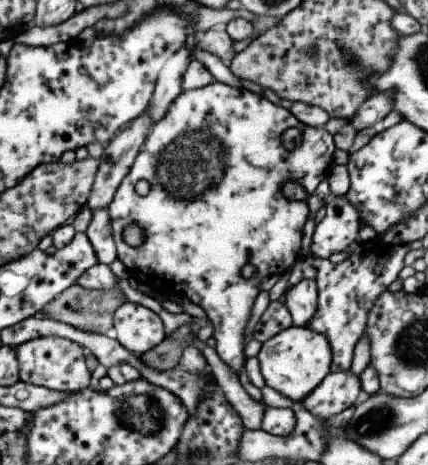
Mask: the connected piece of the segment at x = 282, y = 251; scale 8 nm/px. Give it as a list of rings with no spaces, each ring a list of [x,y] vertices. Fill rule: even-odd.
[[[213,82],[203,88],[186,90],[181,92],[180,96],[174,100],[174,104],[170,106],[170,110],[166,110],[166,116],[162,120],[158,120],[156,124],[150,127],[144,142],[141,144],[140,150],[136,153],[132,164],[130,165],[128,174],[122,178],[120,186],[114,192],[112,202],[107,206],[107,213],[109,216],[112,238],[115,244],[116,259],[118,259],[126,268],[128,276],[134,278],[142,285],[146,285],[151,290],[158,290],[158,292],[169,293],[171,295],[180,296],[188,299],[192,304],[200,307],[206,314],[206,318],[213,325],[212,337],[216,341],[216,347],[213,349],[216,355],[236,376],[240,372],[240,368],[244,366],[244,326],[250,318],[250,311],[254,299],[259,294],[260,281],[263,277],[278,276],[281,277],[294,262],[296,262],[300,254],[300,246],[302,240],[302,228],[309,216],[307,200],[290,201],[282,195],[282,185],[293,178],[294,182],[298,182],[300,186],[307,193],[307,197],[313,194],[314,190],[321,181],[324,181],[330,176],[331,169],[334,166],[333,154],[335,146],[332,137],[325,128],[312,128],[304,126],[298,122],[296,118],[288,110],[280,106],[274,106],[265,97],[258,94],[252,94],[248,90],[236,90],[232,86],[221,84],[220,82]],[[288,128],[298,128],[300,130],[300,144],[292,148],[290,152],[284,150],[280,143],[280,135]],[[138,180],[146,180],[150,184],[150,190],[146,196],[138,196],[134,191],[134,184]],[[130,224],[140,226],[142,230],[142,244],[132,248],[122,240],[122,230]],[[250,264],[255,269],[255,276],[251,278],[243,278],[241,269],[244,265]]]

